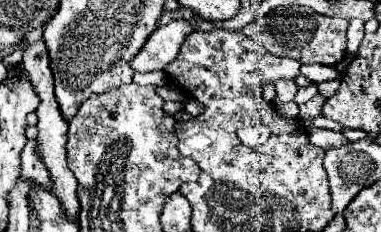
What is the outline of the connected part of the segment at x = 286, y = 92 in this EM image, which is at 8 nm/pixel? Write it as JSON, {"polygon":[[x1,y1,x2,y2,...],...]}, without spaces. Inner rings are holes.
{"polygon":[[282,79,282,81,276,81,275,90,276,103,286,103,286,101,292,101,294,99,298,87,296,87,296,83,292,79,288,79,288,81]]}

